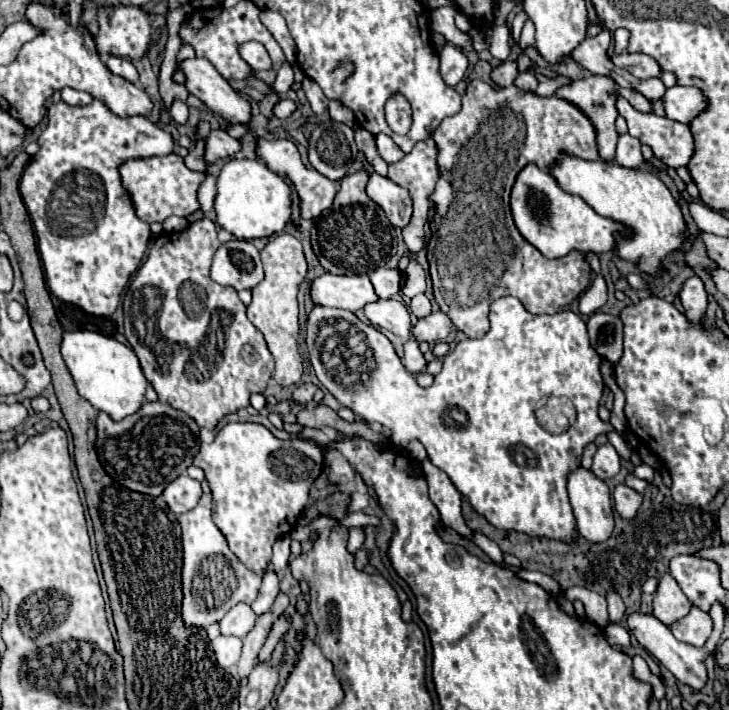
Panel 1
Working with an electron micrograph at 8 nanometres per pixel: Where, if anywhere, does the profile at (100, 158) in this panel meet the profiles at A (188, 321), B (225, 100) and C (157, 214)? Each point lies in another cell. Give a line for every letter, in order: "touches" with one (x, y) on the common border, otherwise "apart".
A: touches (137, 269)
B: apart
C: touches (125, 189)

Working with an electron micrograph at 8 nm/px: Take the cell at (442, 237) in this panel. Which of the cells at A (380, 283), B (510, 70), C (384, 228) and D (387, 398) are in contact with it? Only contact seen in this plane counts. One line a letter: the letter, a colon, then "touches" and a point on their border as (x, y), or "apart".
A: apart
B: touches (505, 85)
C: apart
D: touches (523, 308)

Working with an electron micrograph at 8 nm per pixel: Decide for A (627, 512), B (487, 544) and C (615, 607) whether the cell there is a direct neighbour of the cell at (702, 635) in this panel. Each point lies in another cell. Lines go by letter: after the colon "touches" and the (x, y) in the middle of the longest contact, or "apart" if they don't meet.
A: apart
B: apart
C: apart

